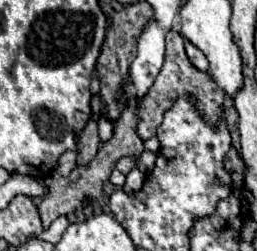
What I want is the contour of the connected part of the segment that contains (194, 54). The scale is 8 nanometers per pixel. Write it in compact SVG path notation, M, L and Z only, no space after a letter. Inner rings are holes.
M183 37L183 43L185 43L185 51L187 51L187 57L189 57L189 61L199 69L199 71L207 71L207 67L209 67L209 63L207 63L207 57L189 41L189 39L185 39Z

